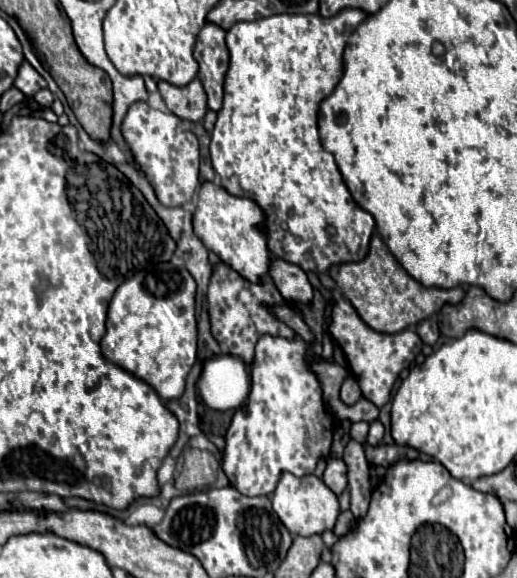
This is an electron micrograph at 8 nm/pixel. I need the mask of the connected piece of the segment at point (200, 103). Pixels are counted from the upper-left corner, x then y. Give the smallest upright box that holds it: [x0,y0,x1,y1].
[158,79,208,121]

